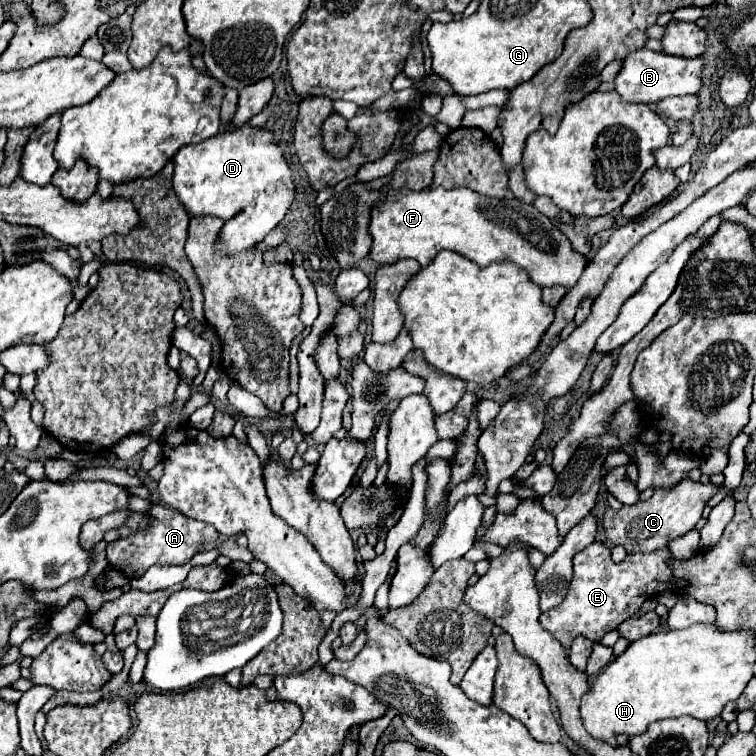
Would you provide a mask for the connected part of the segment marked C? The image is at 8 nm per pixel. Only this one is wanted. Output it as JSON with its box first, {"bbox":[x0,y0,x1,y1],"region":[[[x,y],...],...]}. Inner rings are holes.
{"bbox":[602,478,722,554],"region":[[[686,478],[672,490],[656,490],[650,500],[646,502],[636,502],[632,506],[622,506],[620,510],[612,510],[610,506],[604,512],[602,526],[606,534],[606,542],[610,546],[624,546],[628,554],[650,554],[660,548],[666,548],[668,542],[684,536],[690,532],[696,522],[702,516],[702,510],[706,508],[708,500],[718,494],[722,486],[718,484],[702,484],[702,482],[692,482]]]}

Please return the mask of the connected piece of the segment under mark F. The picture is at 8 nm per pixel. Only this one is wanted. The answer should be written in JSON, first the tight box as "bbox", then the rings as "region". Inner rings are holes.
{"bbox":[370,188,588,290],"region":[[[426,188],[420,192],[412,190],[388,190],[388,196],[384,202],[380,202],[372,210],[370,220],[370,234],[372,234],[372,250],[370,256],[380,264],[390,264],[400,258],[414,258],[422,266],[426,266],[440,250],[454,250],[462,254],[464,258],[476,262],[480,268],[492,264],[492,262],[514,262],[520,268],[524,268],[530,276],[530,280],[538,286],[564,286],[566,290],[572,290],[578,282],[578,278],[584,272],[584,266],[588,264],[586,256],[572,250],[568,238],[554,226],[550,218],[540,214],[534,206],[522,204],[518,200],[496,200],[488,196],[480,196],[470,188]]]}

